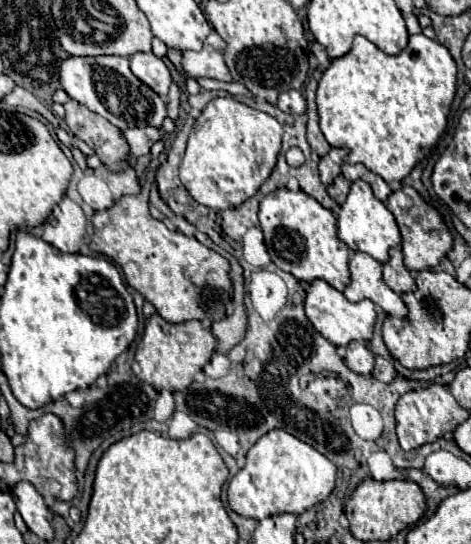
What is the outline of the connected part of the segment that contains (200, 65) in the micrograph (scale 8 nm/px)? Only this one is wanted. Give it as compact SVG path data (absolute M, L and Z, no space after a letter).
M211 30L211 34L207 36L199 52L193 52L193 50L183 52L185 72L189 76L205 76L205 78L231 82L231 74L223 62L225 46L227 44L221 40L221 36L215 30Z

